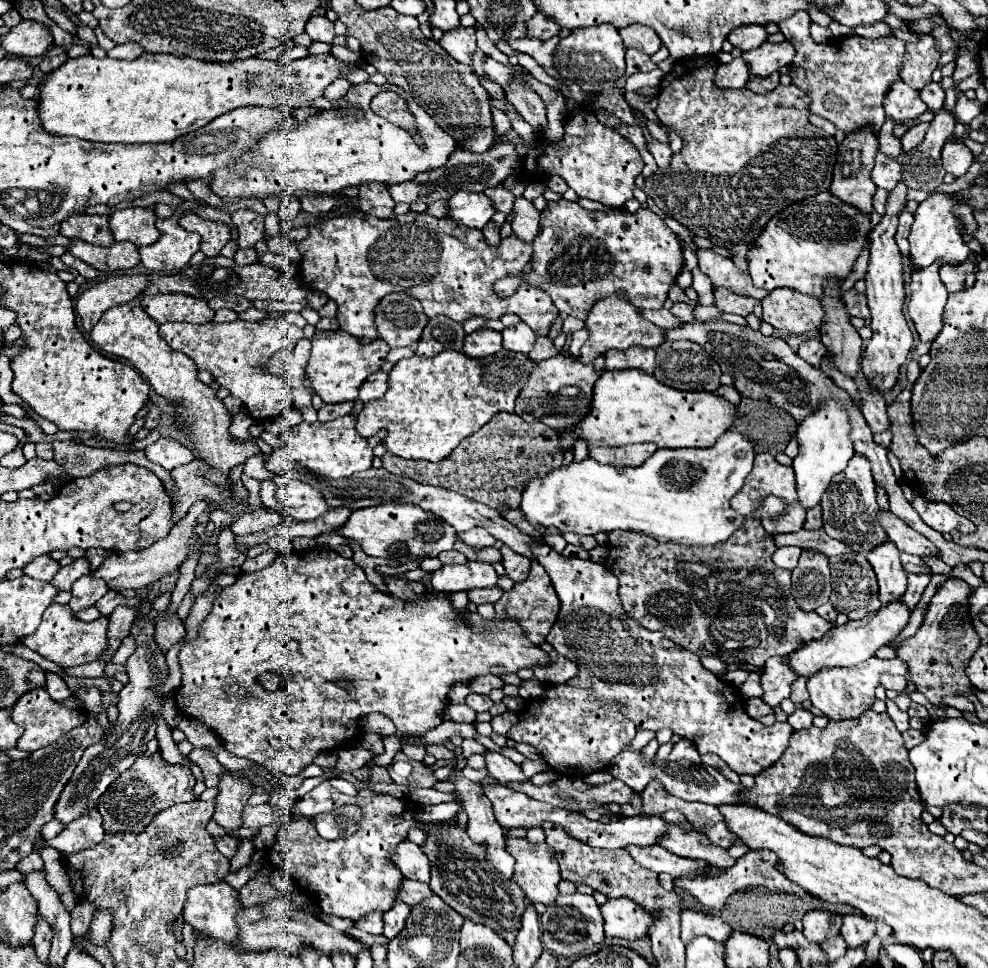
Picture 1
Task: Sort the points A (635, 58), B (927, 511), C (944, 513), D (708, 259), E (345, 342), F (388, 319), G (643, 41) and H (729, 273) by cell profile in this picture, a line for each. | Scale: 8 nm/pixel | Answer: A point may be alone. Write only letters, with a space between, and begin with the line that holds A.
A
B C
D H
E
F
G

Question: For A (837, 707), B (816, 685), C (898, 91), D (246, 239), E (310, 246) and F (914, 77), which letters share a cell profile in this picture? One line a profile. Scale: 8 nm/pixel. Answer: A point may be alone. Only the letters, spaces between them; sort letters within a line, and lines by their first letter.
A B
C
D
E
F

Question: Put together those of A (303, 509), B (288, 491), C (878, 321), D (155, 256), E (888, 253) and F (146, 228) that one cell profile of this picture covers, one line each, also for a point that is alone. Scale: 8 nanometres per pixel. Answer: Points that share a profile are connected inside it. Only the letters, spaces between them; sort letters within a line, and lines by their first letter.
A B
C E
D
F

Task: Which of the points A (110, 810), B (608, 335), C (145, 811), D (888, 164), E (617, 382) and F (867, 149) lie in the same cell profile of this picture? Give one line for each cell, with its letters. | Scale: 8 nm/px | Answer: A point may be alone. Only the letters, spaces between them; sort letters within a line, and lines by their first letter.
A C
B
D
E
F

